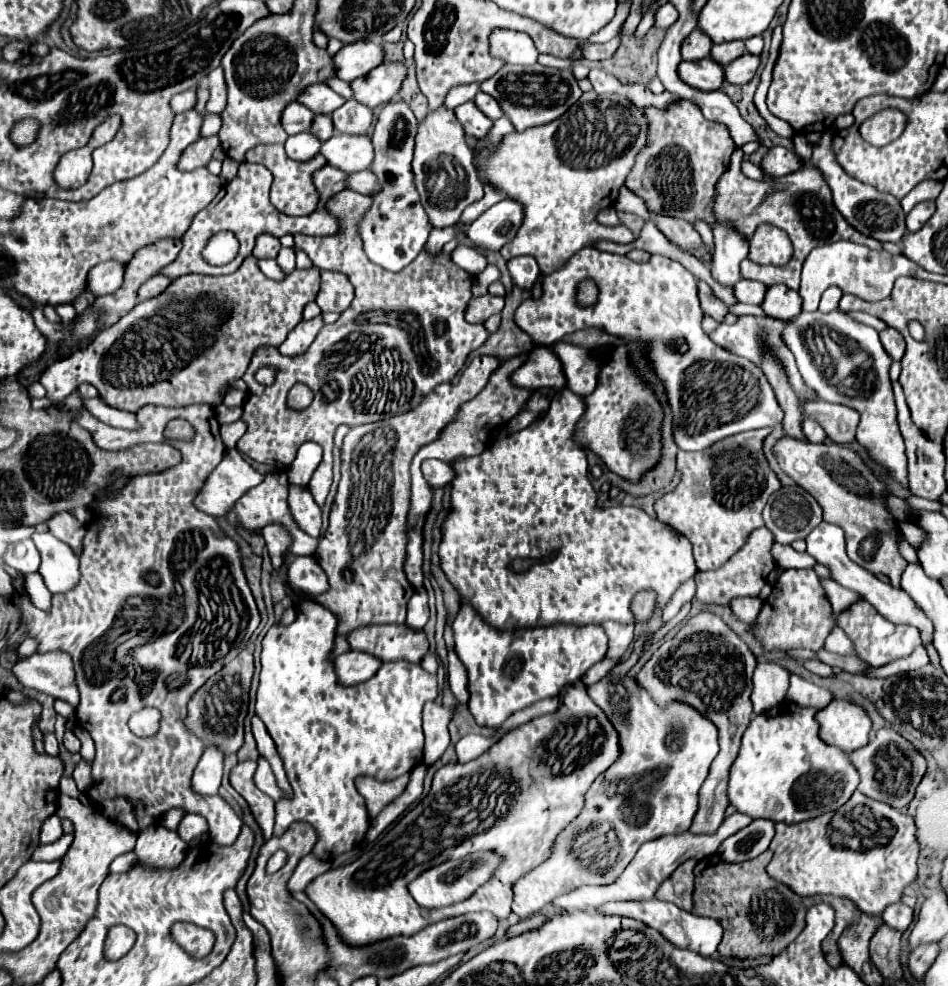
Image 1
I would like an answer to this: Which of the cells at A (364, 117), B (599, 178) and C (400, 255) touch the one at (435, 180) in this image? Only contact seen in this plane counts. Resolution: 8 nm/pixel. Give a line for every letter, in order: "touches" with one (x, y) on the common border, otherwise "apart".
A: apart
B: touches (477, 168)
C: touches (413, 179)

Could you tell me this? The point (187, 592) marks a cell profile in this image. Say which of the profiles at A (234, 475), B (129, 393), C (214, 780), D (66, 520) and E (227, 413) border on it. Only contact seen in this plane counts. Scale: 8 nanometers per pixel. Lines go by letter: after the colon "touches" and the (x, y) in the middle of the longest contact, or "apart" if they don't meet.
A: touches (201, 489)
B: touches (175, 407)
C: touches (192, 778)
D: touches (82, 548)
E: touches (215, 417)

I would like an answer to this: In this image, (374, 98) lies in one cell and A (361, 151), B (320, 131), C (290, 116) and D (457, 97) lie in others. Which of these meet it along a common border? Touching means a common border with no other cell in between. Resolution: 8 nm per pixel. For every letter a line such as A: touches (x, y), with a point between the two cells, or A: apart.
A: apart
B: apart
C: apart
D: apart

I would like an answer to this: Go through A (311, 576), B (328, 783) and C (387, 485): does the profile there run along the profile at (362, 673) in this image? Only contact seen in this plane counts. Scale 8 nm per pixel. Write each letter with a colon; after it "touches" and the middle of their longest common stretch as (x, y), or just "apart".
A: apart
B: touches (352, 684)
C: touches (341, 653)

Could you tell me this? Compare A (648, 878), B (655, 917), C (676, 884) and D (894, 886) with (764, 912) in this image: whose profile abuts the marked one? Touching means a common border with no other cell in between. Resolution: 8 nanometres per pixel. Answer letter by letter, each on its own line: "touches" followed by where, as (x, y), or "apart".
A: touches (707, 856)
B: touches (718, 921)
C: touches (694, 885)
D: touches (780, 880)

